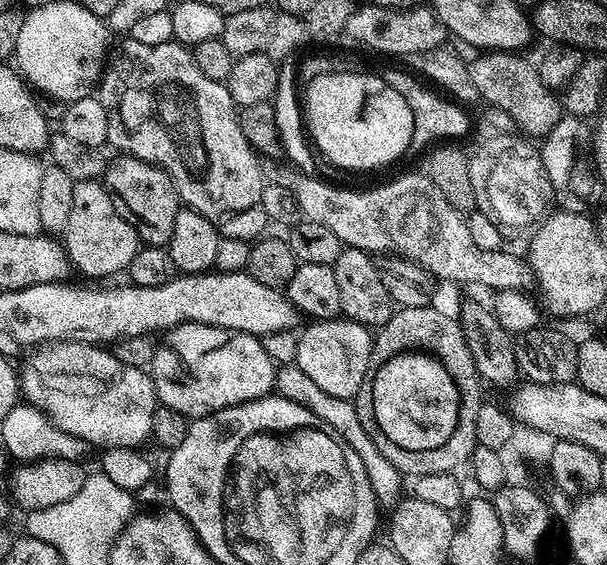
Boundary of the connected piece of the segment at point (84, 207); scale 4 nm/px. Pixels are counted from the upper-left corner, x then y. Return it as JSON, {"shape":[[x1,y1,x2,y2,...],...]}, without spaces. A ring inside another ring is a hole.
{"shape":[[100,180,76,182,70,218,62,231,62,245,69,263,88,278,108,278,119,270,127,271,130,260,142,249,139,229,118,216,112,195]]}

